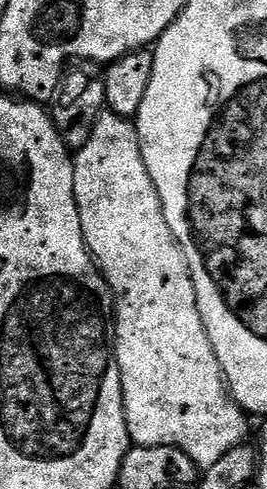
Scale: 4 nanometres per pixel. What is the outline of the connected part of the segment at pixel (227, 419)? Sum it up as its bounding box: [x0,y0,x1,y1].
[73,113,251,469]

